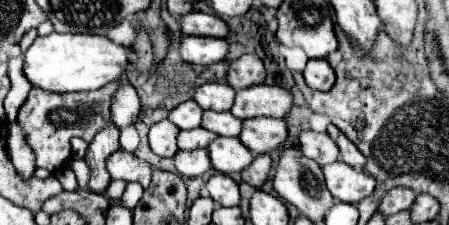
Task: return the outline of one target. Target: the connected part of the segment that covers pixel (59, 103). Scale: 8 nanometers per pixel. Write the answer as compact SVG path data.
M113 83L89 93L49 93L33 87L27 101L19 109L17 123L23 129L27 145L35 153L35 167L43 167L51 173L61 171L65 161L71 159L71 137L81 137L89 143L93 133L111 121L109 107L115 89L117 85Z

